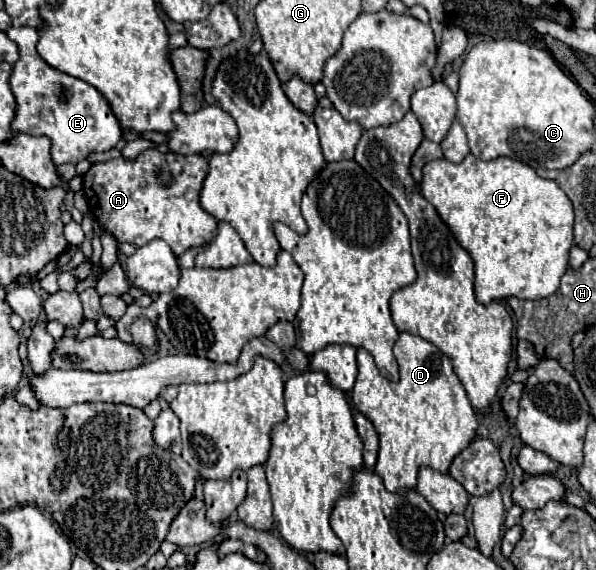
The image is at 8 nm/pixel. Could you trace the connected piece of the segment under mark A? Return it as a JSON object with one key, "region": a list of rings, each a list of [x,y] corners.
{"region":[[[145,149],[135,159],[117,157],[105,163],[93,163],[91,169],[83,175],[83,195],[89,203],[89,211],[95,217],[95,221],[119,243],[127,241],[135,247],[141,247],[151,239],[163,239],[175,255],[181,255],[191,247],[201,247],[209,243],[217,233],[217,219],[207,211],[203,211],[199,205],[199,191],[207,175],[207,169],[209,163],[199,153],[195,155],[171,153],[169,161],[167,153],[161,153],[157,149]]]}

